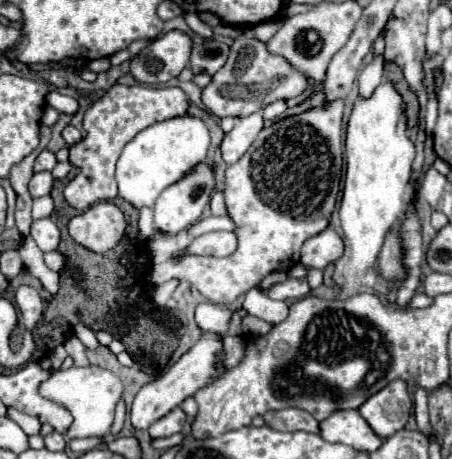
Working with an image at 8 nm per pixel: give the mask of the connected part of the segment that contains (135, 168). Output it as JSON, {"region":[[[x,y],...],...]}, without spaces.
{"region":[[[191,114],[175,116],[163,122],[157,122],[141,130],[123,150],[117,162],[117,184],[119,196],[131,202],[135,208],[149,206],[153,208],[157,196],[173,182],[177,182],[185,172],[191,172],[193,164],[205,160],[209,148],[209,130],[201,118]]]}

